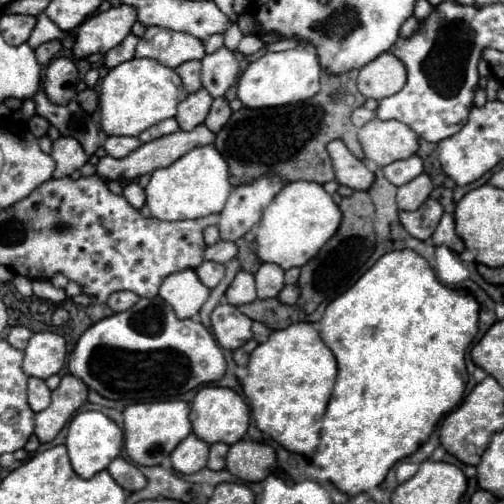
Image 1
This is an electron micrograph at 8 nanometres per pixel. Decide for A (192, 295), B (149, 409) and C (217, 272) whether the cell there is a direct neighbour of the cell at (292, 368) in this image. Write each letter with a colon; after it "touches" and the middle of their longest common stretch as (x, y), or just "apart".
A: apart
B: apart
C: apart

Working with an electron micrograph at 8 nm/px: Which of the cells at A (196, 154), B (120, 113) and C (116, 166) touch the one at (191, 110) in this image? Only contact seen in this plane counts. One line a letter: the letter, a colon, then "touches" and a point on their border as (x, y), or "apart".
A: apart
B: touches (178, 104)
C: touches (191, 129)

